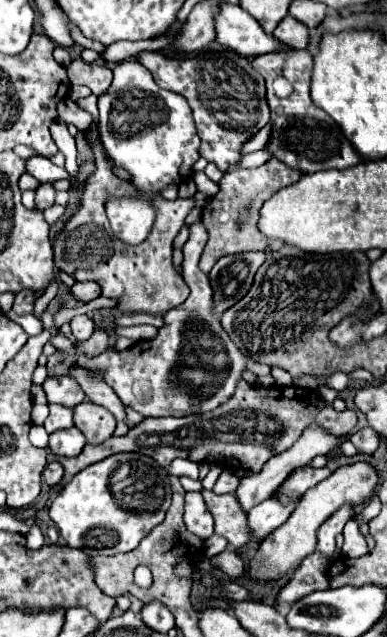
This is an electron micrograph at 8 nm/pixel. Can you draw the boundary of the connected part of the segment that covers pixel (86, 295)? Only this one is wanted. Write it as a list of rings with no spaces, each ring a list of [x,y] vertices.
[[[77,281],[77,283],[71,287],[71,293],[73,293],[79,301],[89,303],[89,301],[93,301],[93,299],[97,299],[97,297],[101,295],[101,289],[99,289],[99,285],[93,283],[93,281],[85,281],[85,283],[79,283],[79,281]]]

